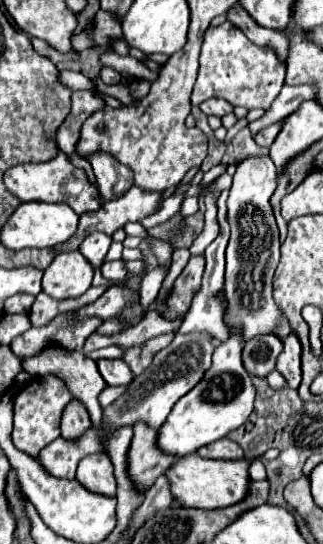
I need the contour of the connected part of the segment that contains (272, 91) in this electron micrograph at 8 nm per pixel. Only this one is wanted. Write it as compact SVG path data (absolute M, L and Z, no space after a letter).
M226 20L220 26L210 26L204 32L198 80L192 90L192 104L198 106L208 98L224 98L232 106L244 106L246 110L268 110L284 84L284 76L286 66L276 58L276 54L272 54L270 48L254 46L238 26L232 26L232 22Z

